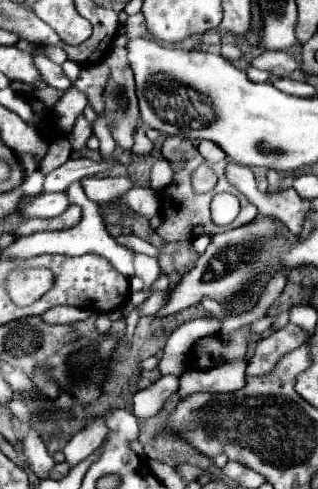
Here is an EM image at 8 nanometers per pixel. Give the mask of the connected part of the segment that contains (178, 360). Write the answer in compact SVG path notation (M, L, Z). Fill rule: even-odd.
M196 318L190 322L184 322L178 326L164 348L164 356L158 364L158 370L162 374L172 374L172 376L182 376L184 374L184 356L190 352L190 346L202 338L202 336L212 336L220 332L222 322L218 318Z

